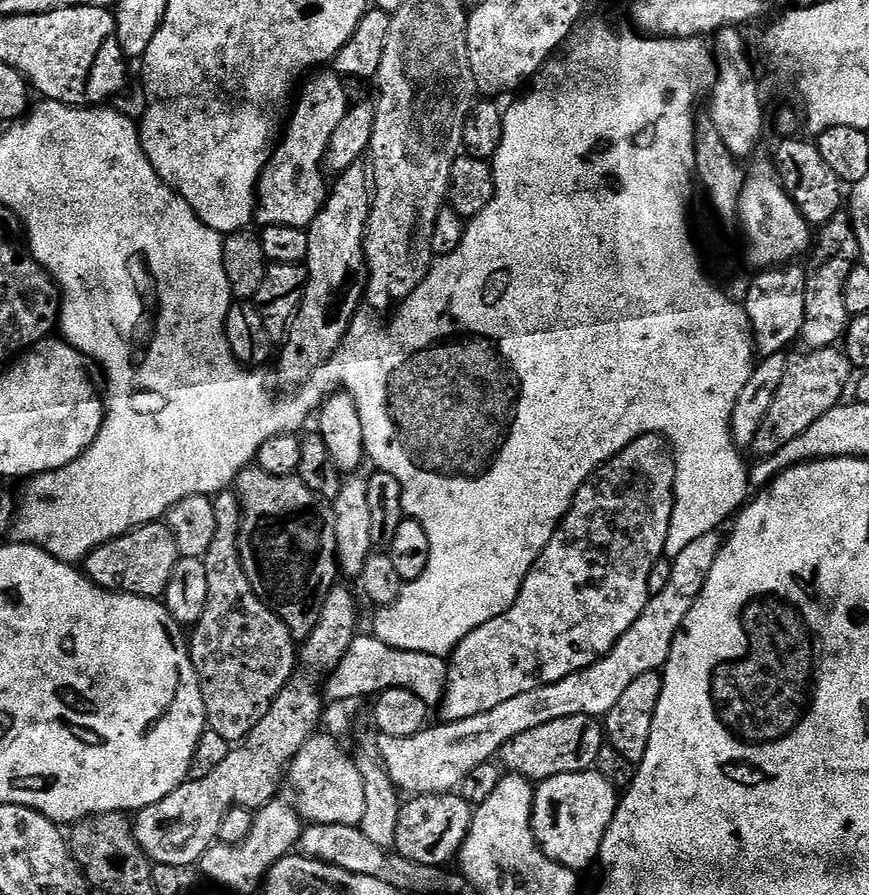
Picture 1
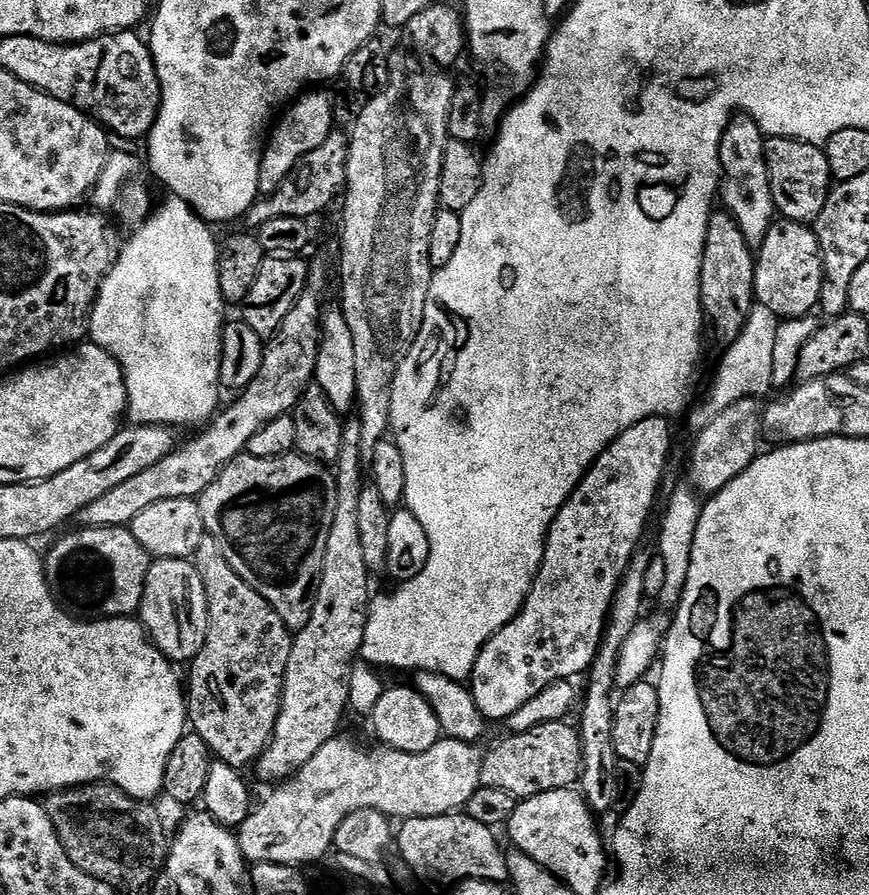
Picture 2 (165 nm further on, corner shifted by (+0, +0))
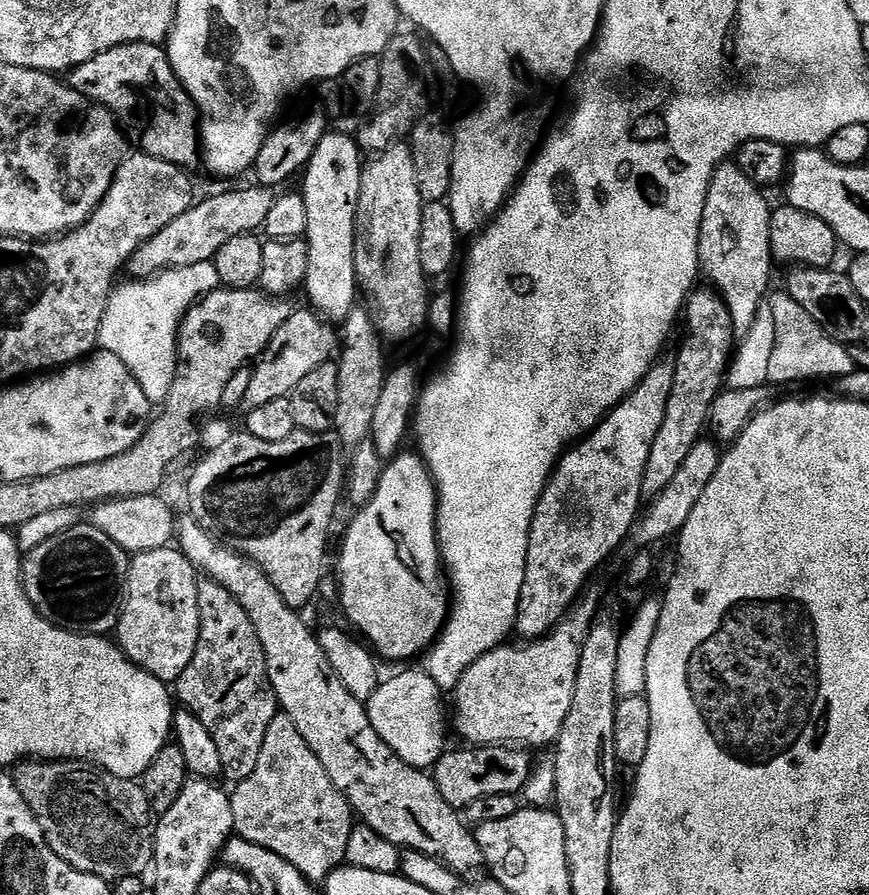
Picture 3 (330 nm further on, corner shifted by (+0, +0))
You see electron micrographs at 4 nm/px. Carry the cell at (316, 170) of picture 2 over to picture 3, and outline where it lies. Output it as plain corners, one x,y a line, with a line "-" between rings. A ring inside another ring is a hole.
263,186
242,188
238,192
220,192
209,200
193,203
186,214
170,222
154,238
147,240
128,260
126,272
133,281
151,280
169,268
185,268
198,266
200,262
215,261
218,250
230,242
230,238
238,238
242,234
256,234
266,222
266,214
270,214
270,206
274,206
277,193

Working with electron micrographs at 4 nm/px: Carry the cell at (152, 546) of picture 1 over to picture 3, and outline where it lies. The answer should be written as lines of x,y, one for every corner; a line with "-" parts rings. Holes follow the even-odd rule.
81,522
75,528
42,542
38,550
27,553
22,560
22,579
24,592
30,602
51,624
64,628
68,632
79,632
82,636
108,636
115,633
120,615
124,609
124,594
128,590
129,553
114,542
102,530
90,522

